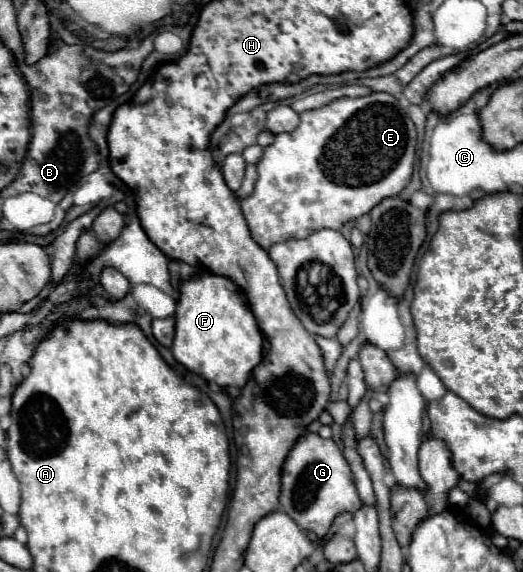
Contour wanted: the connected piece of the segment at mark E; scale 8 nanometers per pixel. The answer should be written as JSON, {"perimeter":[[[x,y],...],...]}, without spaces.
{"perimeter":[[[370,93],[366,97],[358,97],[358,99],[350,99],[350,97],[344,97],[344,99],[336,99],[332,101],[330,105],[322,107],[322,109],[314,109],[314,111],[304,111],[300,115],[300,125],[292,131],[292,133],[282,133],[282,135],[276,135],[274,143],[268,145],[264,149],[264,155],[262,159],[258,161],[258,181],[254,185],[254,191],[246,197],[246,199],[240,199],[240,207],[242,207],[242,215],[248,223],[248,229],[250,229],[250,235],[252,239],[262,247],[262,249],[270,249],[274,243],[282,243],[282,241],[290,241],[290,239],[306,239],[306,235],[312,235],[314,231],[320,231],[320,229],[336,229],[340,231],[344,223],[348,221],[354,221],[362,215],[366,215],[374,205],[378,205],[382,199],[386,197],[394,197],[398,195],[410,181],[412,177],[412,165],[414,165],[414,157],[416,157],[416,129],[414,129],[414,123],[408,119],[402,117],[402,109],[400,109],[400,103],[398,99],[394,99],[392,95],[388,93]]]}

